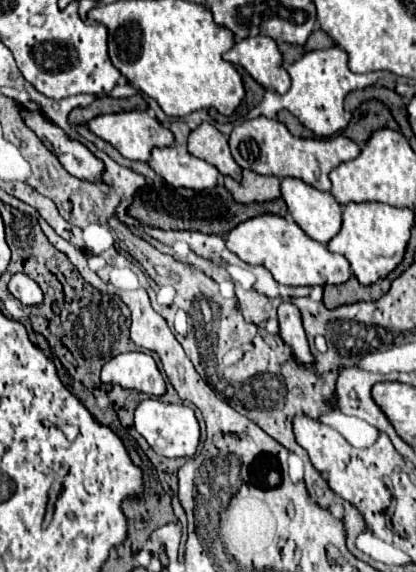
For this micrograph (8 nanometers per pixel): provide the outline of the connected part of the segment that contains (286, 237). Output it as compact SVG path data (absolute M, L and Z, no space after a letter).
M263 214L235 226L227 236L227 248L247 264L265 266L279 284L287 286L339 286L351 278L351 266L341 254L329 252L309 238L291 218Z

